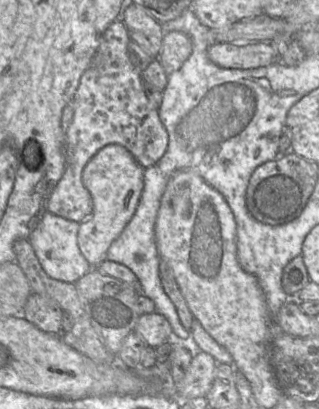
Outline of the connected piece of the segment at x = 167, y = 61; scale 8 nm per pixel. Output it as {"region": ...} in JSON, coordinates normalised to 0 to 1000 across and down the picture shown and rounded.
{"region":[[[564,76],[520,78],[495,144],[524,183],[571,164],[602,130],[602,103],[589,86]]]}

